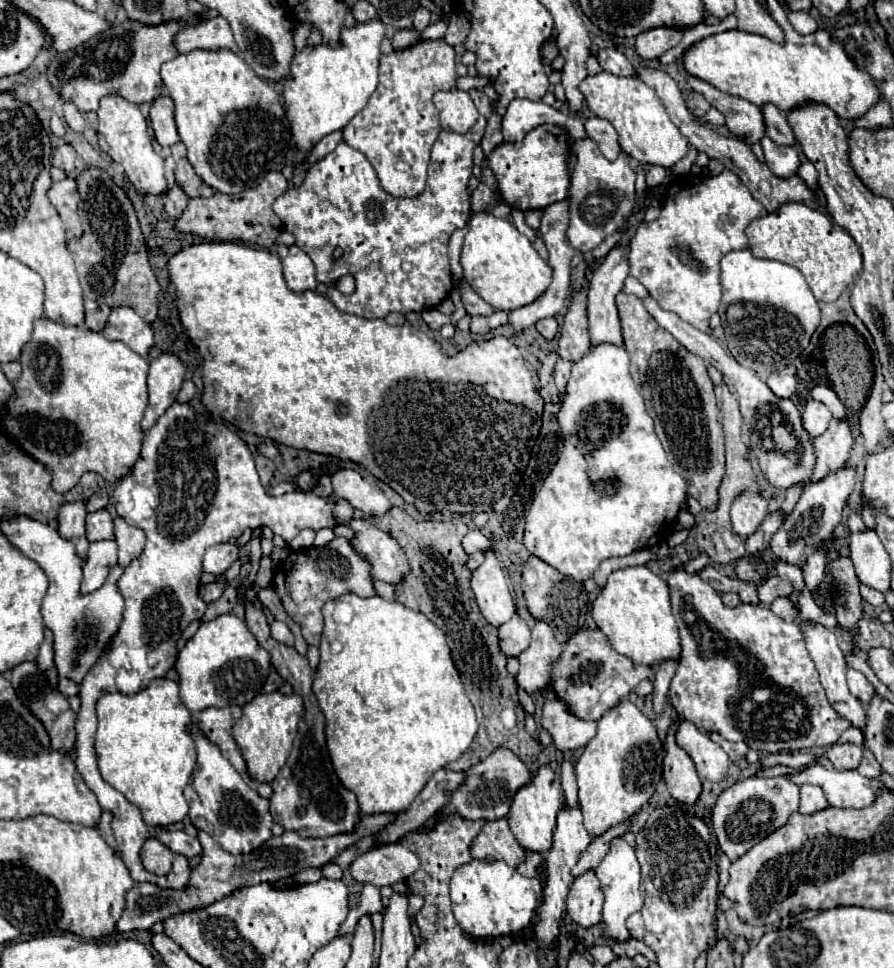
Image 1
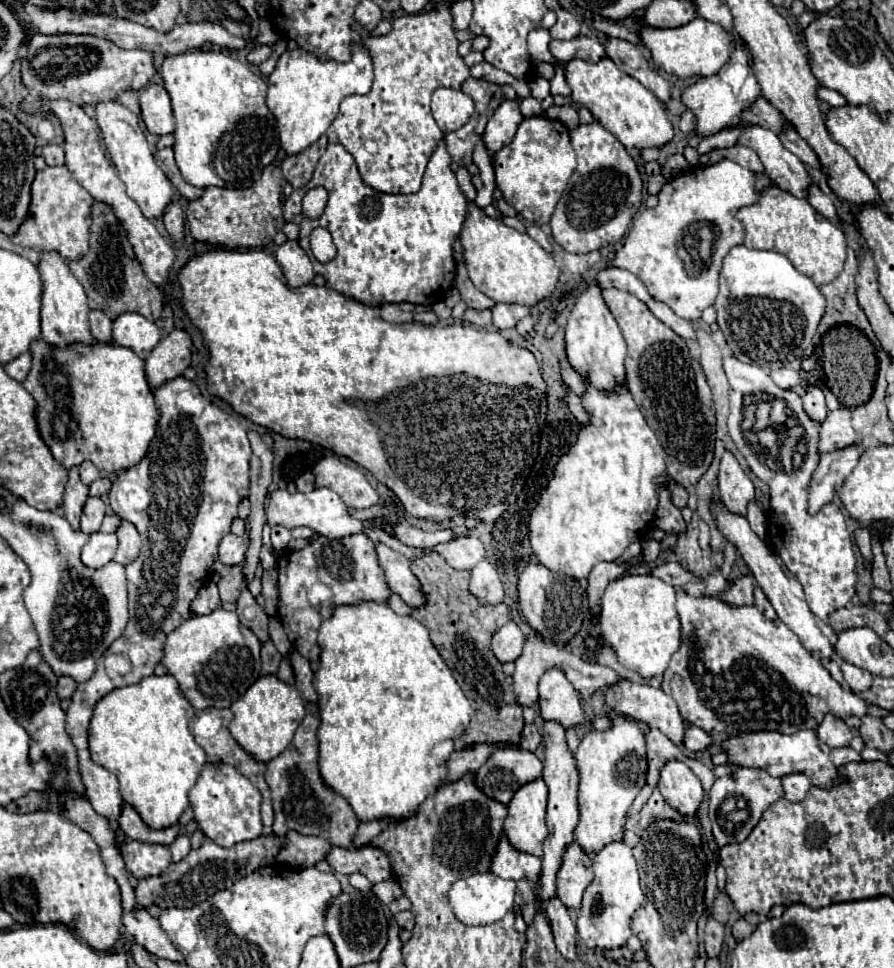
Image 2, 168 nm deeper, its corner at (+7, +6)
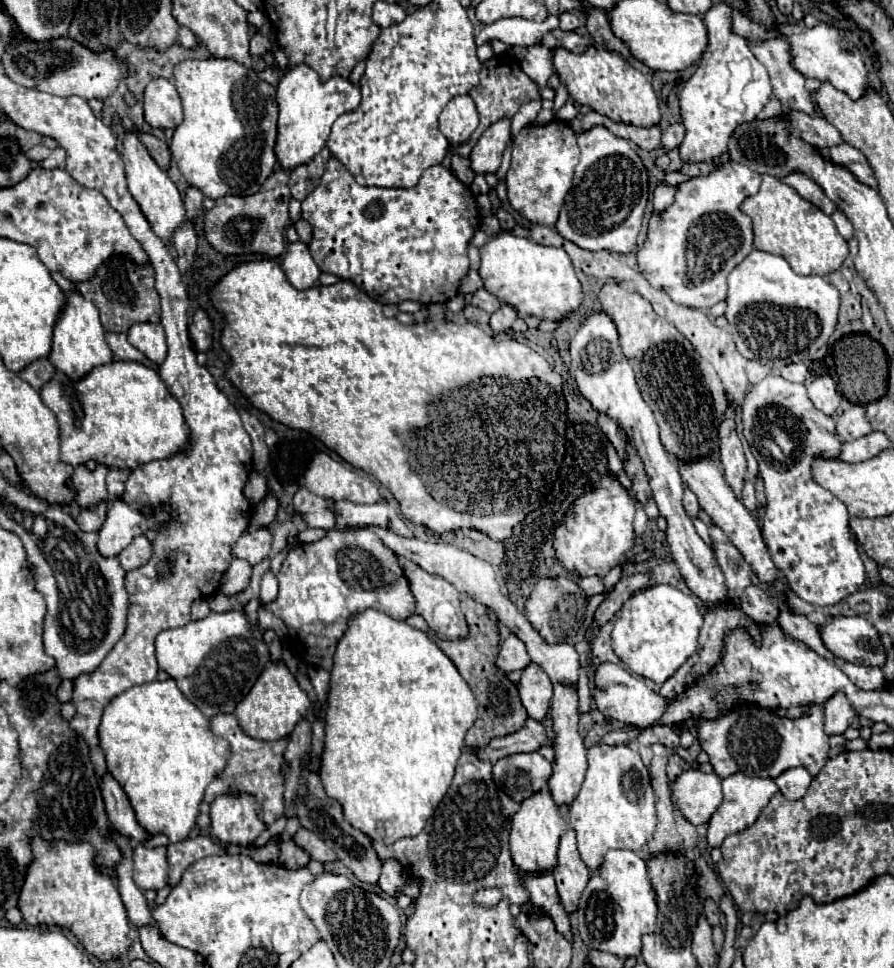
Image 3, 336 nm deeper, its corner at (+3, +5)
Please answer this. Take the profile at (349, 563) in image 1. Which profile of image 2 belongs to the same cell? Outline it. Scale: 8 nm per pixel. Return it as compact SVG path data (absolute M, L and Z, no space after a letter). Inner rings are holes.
M363 533L345 539L319 537L305 549L291 551L291 567L283 567L279 579L279 617L293 647L309 661L319 659L317 629L325 617L331 615L335 605L355 605L363 601L385 603L391 589L385 583L383 571L377 563L375 545Z

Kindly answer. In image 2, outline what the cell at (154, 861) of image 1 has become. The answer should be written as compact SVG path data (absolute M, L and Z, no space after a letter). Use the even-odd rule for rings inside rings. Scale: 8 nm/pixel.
M127 841L121 845L125 867L137 879L159 875L171 863L171 851L165 845L151 845L141 841Z

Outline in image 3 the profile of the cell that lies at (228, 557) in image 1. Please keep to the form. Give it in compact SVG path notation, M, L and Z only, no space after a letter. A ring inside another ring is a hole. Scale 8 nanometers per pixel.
M259 528L257 532L243 534L233 548L233 556L247 558L249 564L259 564L271 552L271 532L267 528Z

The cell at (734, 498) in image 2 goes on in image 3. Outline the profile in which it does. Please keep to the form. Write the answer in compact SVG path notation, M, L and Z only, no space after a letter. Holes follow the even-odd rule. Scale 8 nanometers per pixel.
M731 404L727 406L723 414L723 422L719 426L719 438L721 438L721 464L727 484L733 488L737 498L741 498L741 488L745 482L745 454L741 440L735 432L735 410L731 410Z

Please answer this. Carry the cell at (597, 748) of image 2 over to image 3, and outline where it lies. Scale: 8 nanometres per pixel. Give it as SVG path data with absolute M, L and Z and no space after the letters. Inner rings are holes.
M599 744L599 746L593 746L587 750L587 760L589 760L589 768L585 774L585 782L569 808L569 824L577 832L577 844L579 844L583 862L587 864L589 870L595 872L603 864L603 854L611 848L639 852L653 838L653 832L657 826L657 816L655 816L655 794L651 788L649 770L641 762L639 752L633 752L629 746Z

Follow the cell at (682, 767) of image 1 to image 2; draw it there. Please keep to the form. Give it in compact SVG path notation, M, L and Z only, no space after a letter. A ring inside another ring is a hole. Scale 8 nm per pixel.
M671 759L663 765L661 777L657 783L665 801L685 817L693 817L703 799L703 787L697 775L677 759Z

